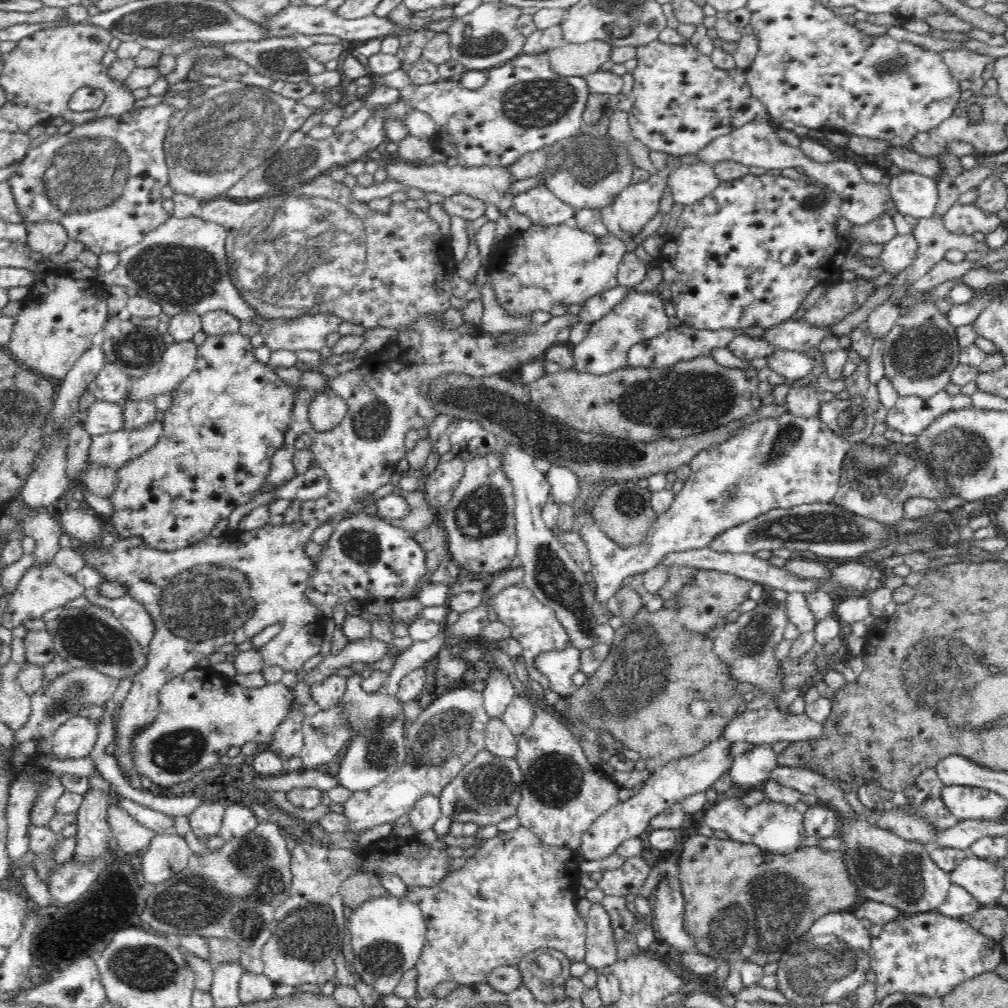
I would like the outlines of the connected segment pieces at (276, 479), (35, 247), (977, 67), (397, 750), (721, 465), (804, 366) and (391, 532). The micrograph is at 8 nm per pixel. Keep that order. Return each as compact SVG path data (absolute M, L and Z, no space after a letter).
M284 445L272 457L270 470L262 480L262 486L258 488L258 493L268 492L283 487L288 481L291 481L296 475L294 469L295 448L288 448Z
M56 222L26 223L28 229L27 246L34 252L40 253L43 259L54 259L65 249L69 241L67 231Z
M965 45L944 49L940 52L940 56L952 76L959 81L978 79L984 73L986 66L995 62L992 57L971 51Z
M361 672L349 676L344 696L339 700L347 704L346 719L354 729L354 742L347 747L346 758L340 764L336 779L344 788L352 790L352 793L376 788L393 776L407 758L403 702L382 693L368 693L363 689L363 680Z
M788 412L782 416L762 419L749 424L736 436L712 445L699 452L690 462L690 477L666 514L658 515L648 536L638 546L622 548L608 538L593 522L591 514L582 514L575 523L578 526L591 558L591 574L595 582L594 597L604 608L610 598L615 596L625 578L644 573L662 563L669 554L708 547L709 544L729 528L756 520L775 508L792 508L801 504L832 503L840 488L842 465L851 442L846 441L822 419L799 417Z
M776 351L767 359L770 369L792 382L805 379L815 367L814 359L806 352Z
M359 514L345 520L340 520L334 525L332 534L324 544L321 544L321 555L312 562L314 570L310 572L306 599L318 609L318 615L324 619L332 619L334 608L338 604L346 605L352 600L357 600L360 606L366 606L379 598L387 598L389 601L399 601L412 597L414 586L419 584L424 574L429 570L426 566L426 553L422 545L416 541L413 533L408 530L392 526L376 516Z

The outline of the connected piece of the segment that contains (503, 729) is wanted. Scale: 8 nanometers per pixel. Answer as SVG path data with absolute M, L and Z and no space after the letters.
M492 718L485 732L485 750L499 758L516 760L518 758L518 738L502 720Z

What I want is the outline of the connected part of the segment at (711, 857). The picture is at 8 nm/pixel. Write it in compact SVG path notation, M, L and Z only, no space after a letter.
M700 833L685 838L682 845L680 861L676 865L679 868L679 881L686 899L684 911L685 932L693 936L699 952L710 958L718 958L720 962L751 960L754 964L765 965L772 964L772 961L779 961L781 956L784 956L784 951L789 945L795 940L800 940L800 937L806 934L819 918L826 916L828 913L841 913L842 910L850 910L852 906L856 905L857 897L860 893L856 885L851 881L850 873L847 871L848 867L845 864L846 854L844 850L826 851L818 846L810 846L788 855L772 854L756 847L754 844L742 844L730 838L718 839L713 836L704 836Z

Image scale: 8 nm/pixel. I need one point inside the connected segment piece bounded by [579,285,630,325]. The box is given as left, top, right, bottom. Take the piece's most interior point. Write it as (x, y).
(599, 307)

